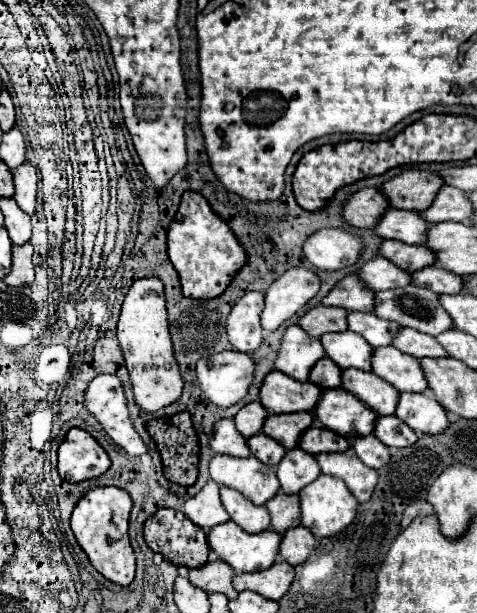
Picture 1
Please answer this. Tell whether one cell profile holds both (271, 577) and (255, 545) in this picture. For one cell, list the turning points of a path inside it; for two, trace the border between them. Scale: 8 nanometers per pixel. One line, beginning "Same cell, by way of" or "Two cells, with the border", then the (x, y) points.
Two cells, with the border (235, 573), (243, 574), (250, 572), (259, 572), (260, 570), (266, 570), (266, 568), (269, 568), (273, 563), (275, 563), (276, 560), (278, 560)

